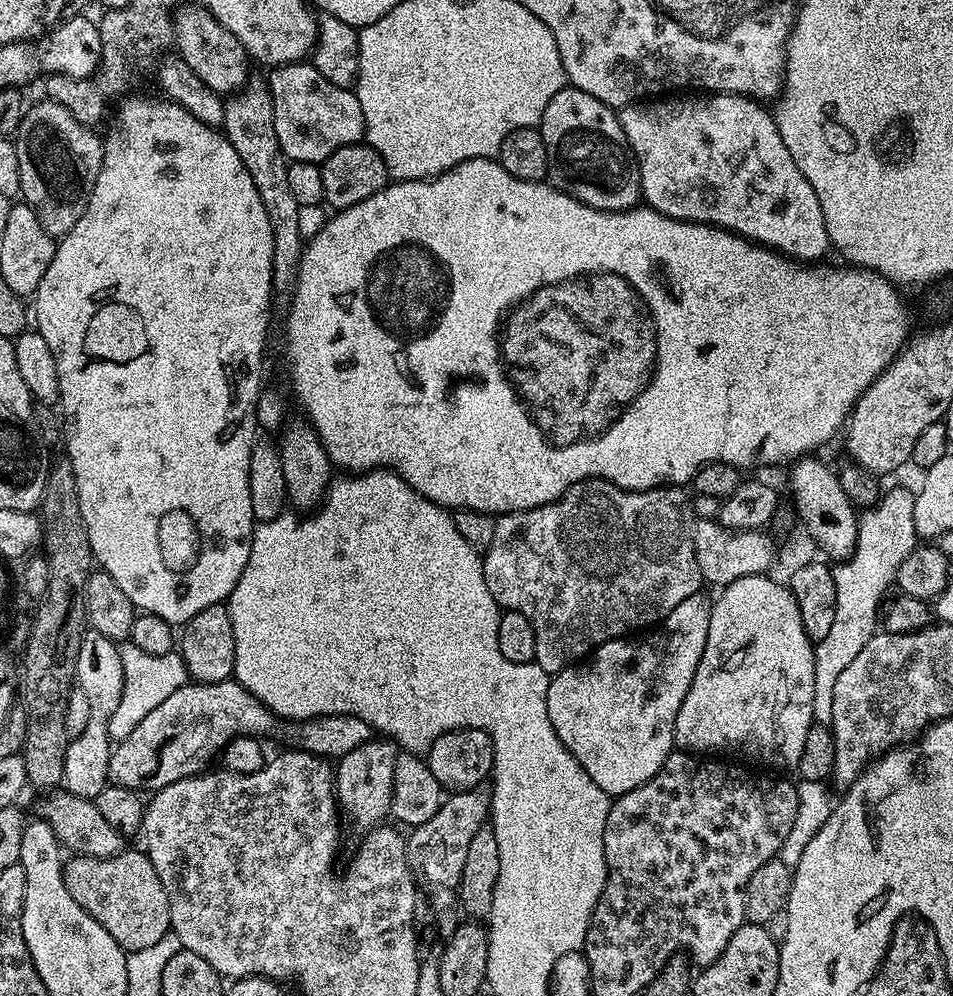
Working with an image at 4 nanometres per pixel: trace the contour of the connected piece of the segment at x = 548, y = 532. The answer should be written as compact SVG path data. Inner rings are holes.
M580 480L574 486L567 488L554 502L521 512L505 512L495 517L494 538L482 556L486 586L490 586L490 594L494 594L496 603L501 609L521 612L526 614L526 618L530 618L530 626L534 626L536 639L534 663L542 666L542 670L550 674L561 672L569 664L577 663L581 658L587 657L598 645L606 643L607 640L618 640L629 634L651 629L665 620L670 610L678 606L678 602L683 602L686 598L690 598L690 594L701 591L702 581L698 570L698 558L694 558L690 524L689 521L684 521L684 507L686 509L689 507L690 496L684 492L687 491L680 486L651 488L645 492L626 492L623 488L605 480Z

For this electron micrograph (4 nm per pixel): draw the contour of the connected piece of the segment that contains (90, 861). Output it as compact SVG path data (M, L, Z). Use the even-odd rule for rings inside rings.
M125 850L110 858L73 855L64 865L66 890L118 942L125 953L146 950L171 929L170 902L147 851Z

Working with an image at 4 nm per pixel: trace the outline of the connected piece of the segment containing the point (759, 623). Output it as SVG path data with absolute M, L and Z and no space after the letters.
M771 575L747 576L723 585L719 589L720 597L715 597L710 614L710 634L706 634L706 650L702 650L702 658L698 662L698 670L694 670L694 682L690 682L690 690L686 690L686 698L682 698L682 710L678 710L676 719L677 749L693 754L720 754L729 752L732 756L741 756L744 760L757 760L760 764L769 764L772 768L795 769L802 758L802 745L806 742L806 730L812 725L814 710L814 642L806 634L802 626L802 614L798 612L798 602L787 583L771 580Z

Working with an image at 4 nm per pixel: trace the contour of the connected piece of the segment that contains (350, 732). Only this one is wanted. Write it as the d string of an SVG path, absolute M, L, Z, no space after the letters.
M234 678L209 684L189 682L174 690L174 694L170 694L170 698L164 699L154 710L150 710L150 714L146 714L146 718L142 718L142 722L138 722L138 726L130 730L125 740L119 741L111 749L106 761L109 776L107 779L123 788L135 788L145 793L148 791L148 794L155 794L182 778L201 775L211 765L208 763L215 756L217 759L234 737L265 738L264 736L278 731L279 728L280 740L284 746L291 746L302 752L312 752L315 756L323 756L332 762L339 761L340 757L350 754L350 750L358 750L358 746L362 746L374 736L373 728L354 714L330 714L316 716L312 720L285 720L281 723L270 709L258 698L254 698L254 694L250 694L250 690L243 688Z

